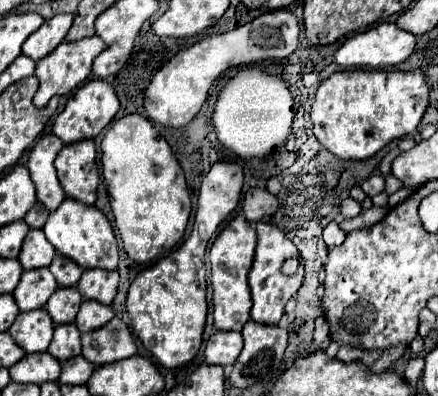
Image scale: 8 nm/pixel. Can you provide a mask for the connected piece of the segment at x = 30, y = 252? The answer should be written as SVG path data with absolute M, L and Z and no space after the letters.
M29 230L29 234L25 236L25 242L21 246L21 254L19 254L21 266L25 270L43 268L43 266L51 264L53 256L55 256L55 248L47 242L45 234L41 230Z

